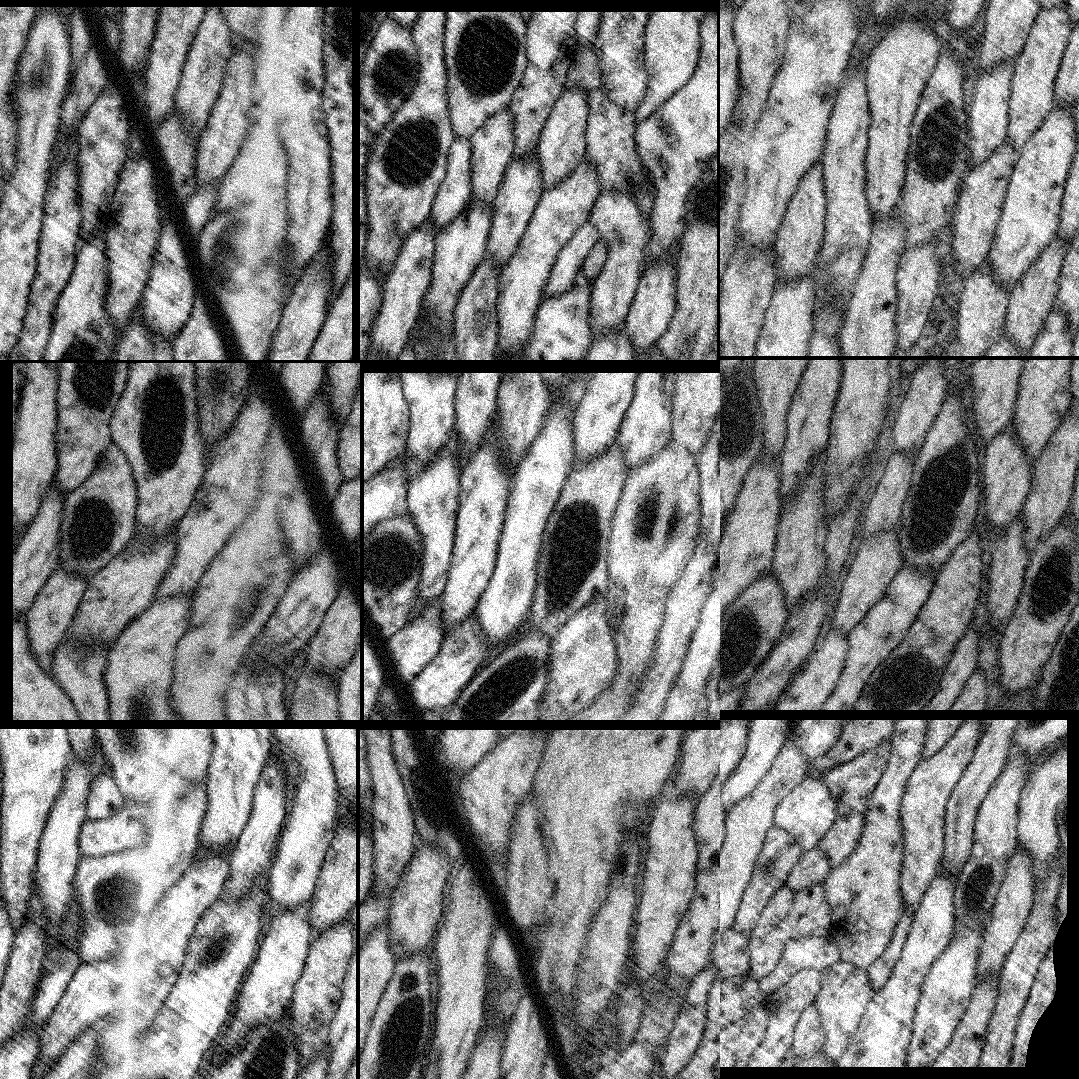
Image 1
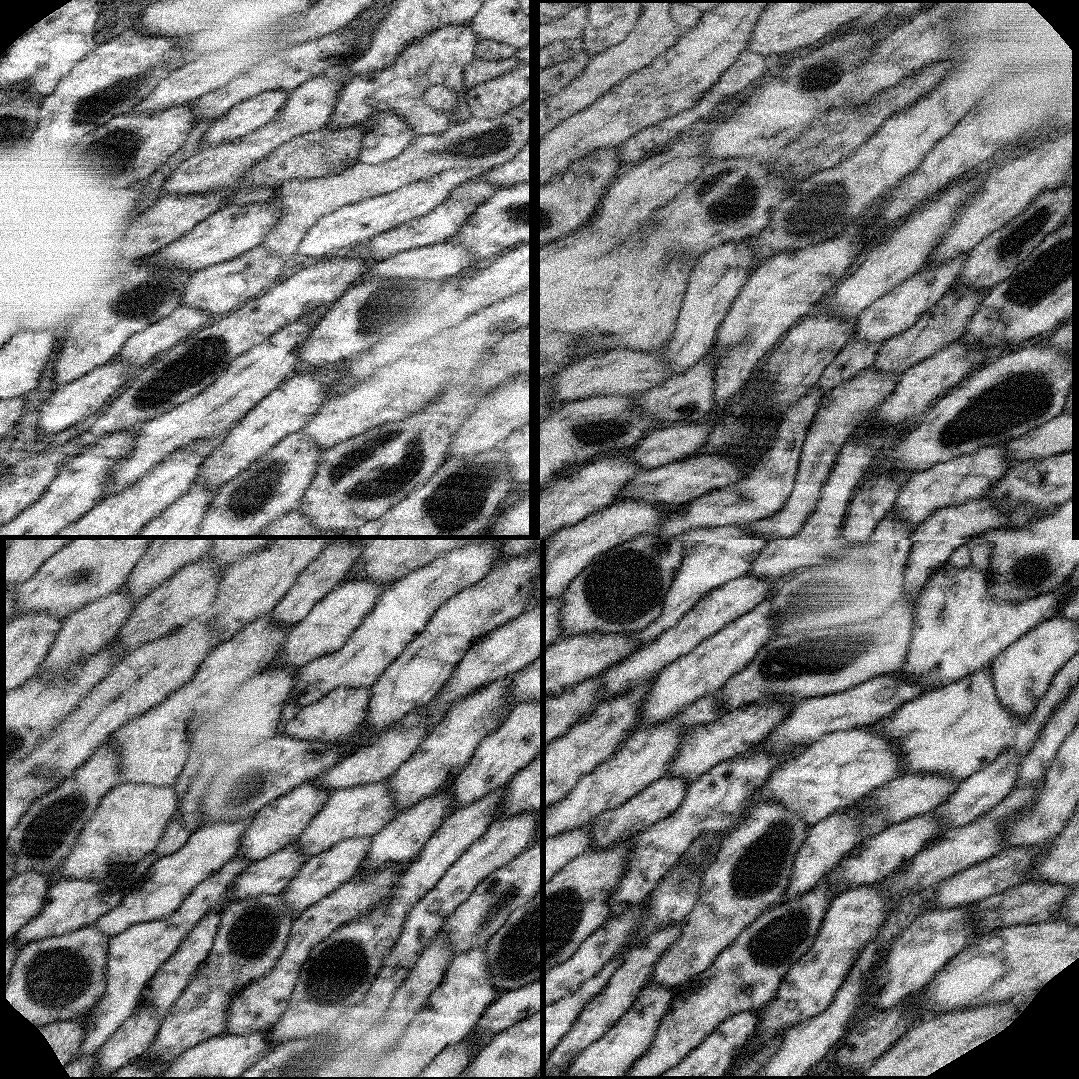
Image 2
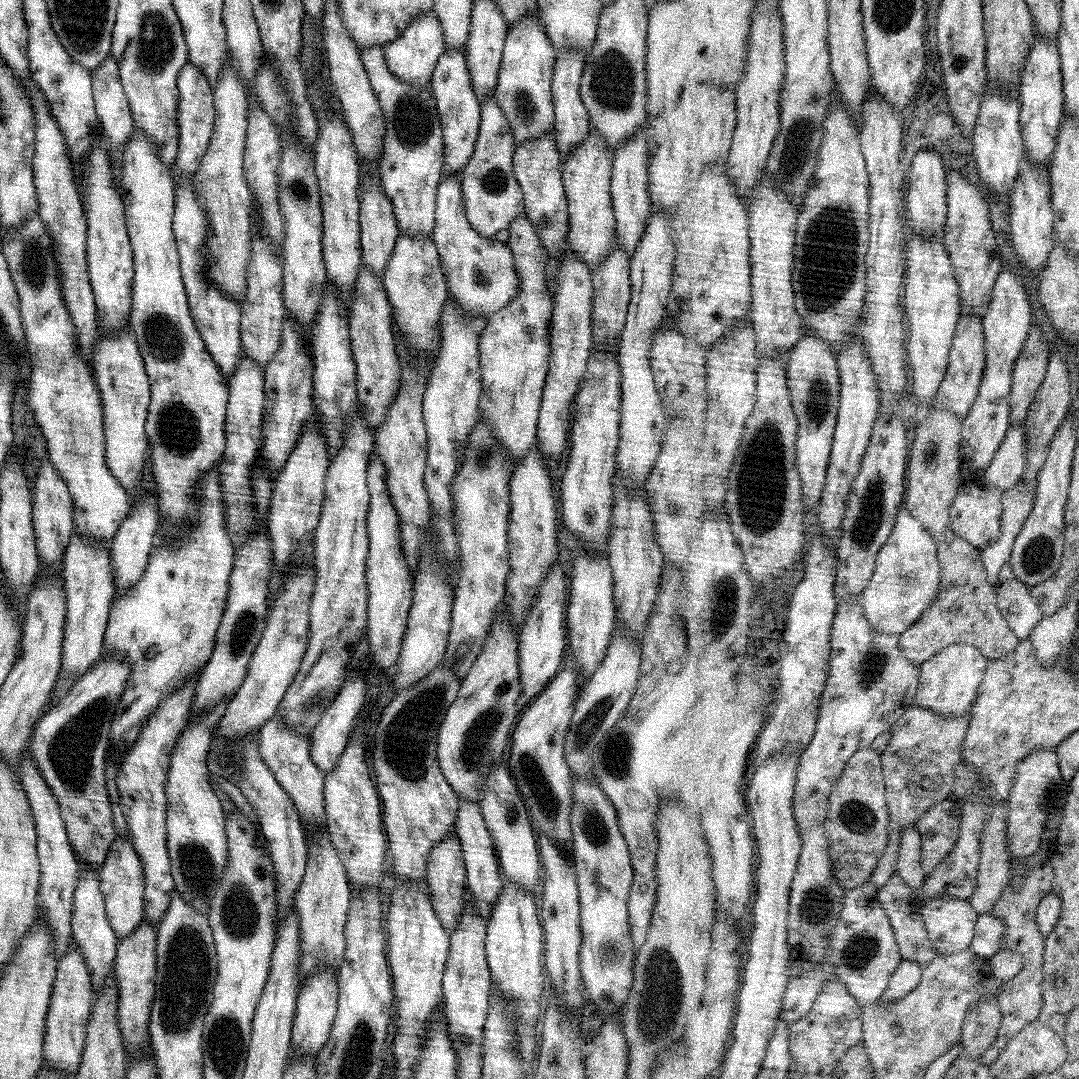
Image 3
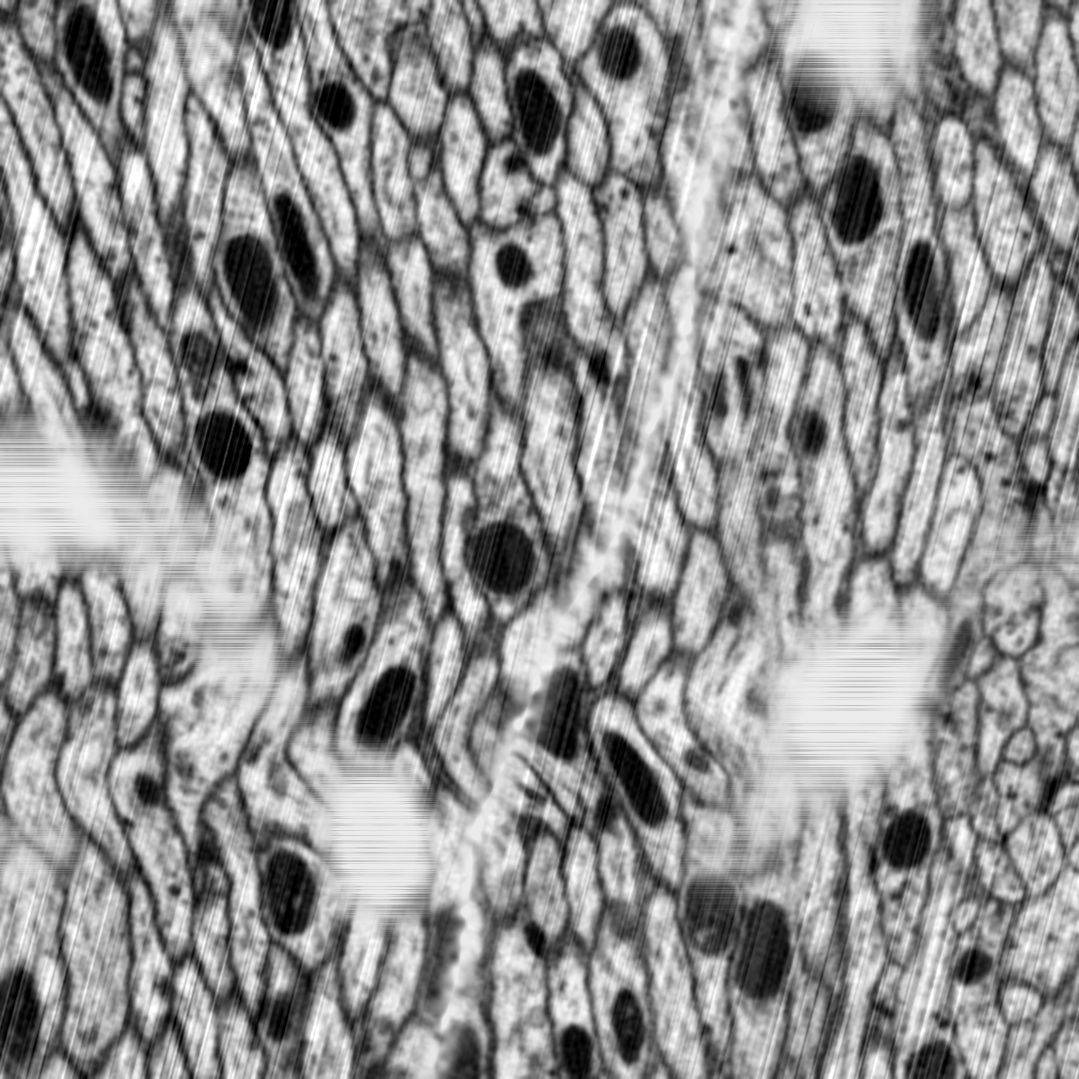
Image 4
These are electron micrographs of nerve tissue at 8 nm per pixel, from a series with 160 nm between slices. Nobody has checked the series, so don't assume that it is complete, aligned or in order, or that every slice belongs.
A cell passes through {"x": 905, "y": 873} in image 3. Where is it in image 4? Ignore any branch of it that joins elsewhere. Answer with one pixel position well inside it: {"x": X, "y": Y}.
{"x": 1023, "y": 789}

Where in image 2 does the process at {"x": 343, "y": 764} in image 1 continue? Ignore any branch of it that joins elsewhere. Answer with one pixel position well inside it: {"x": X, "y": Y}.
{"x": 716, "y": 553}

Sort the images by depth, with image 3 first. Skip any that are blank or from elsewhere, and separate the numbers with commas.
3, 4, 2, 1

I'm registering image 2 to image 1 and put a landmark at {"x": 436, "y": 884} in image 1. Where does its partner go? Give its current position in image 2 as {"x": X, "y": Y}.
{"x": 820, "y": 316}

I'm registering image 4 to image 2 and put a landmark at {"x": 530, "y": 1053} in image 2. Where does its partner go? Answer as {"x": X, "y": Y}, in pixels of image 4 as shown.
{"x": 167, "y": 221}

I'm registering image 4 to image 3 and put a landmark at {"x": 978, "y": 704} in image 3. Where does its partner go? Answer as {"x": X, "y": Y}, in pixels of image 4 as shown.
{"x": 1047, "y": 622}

